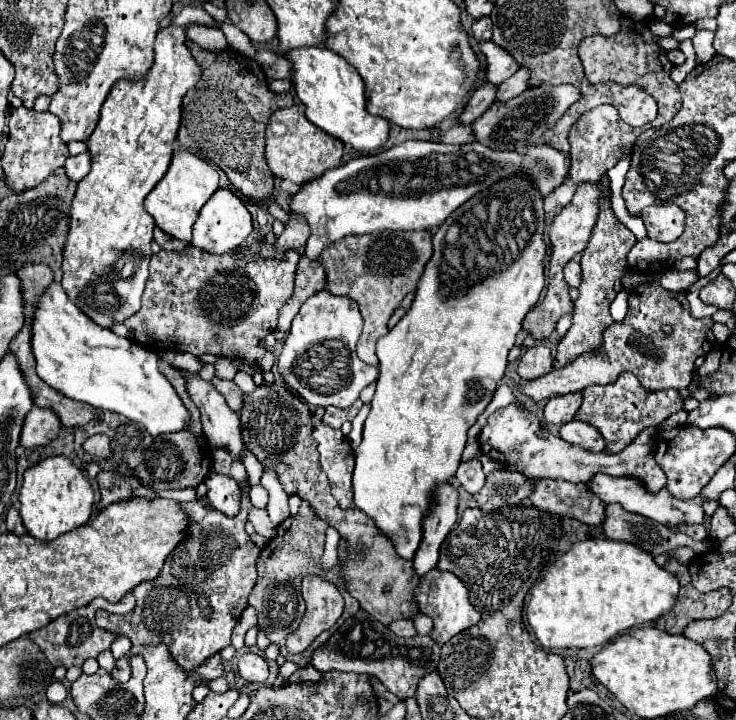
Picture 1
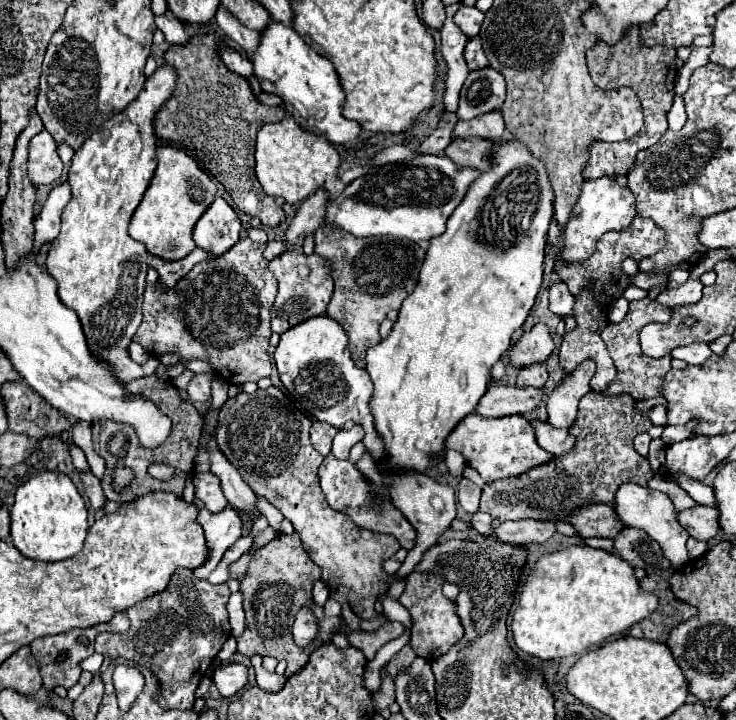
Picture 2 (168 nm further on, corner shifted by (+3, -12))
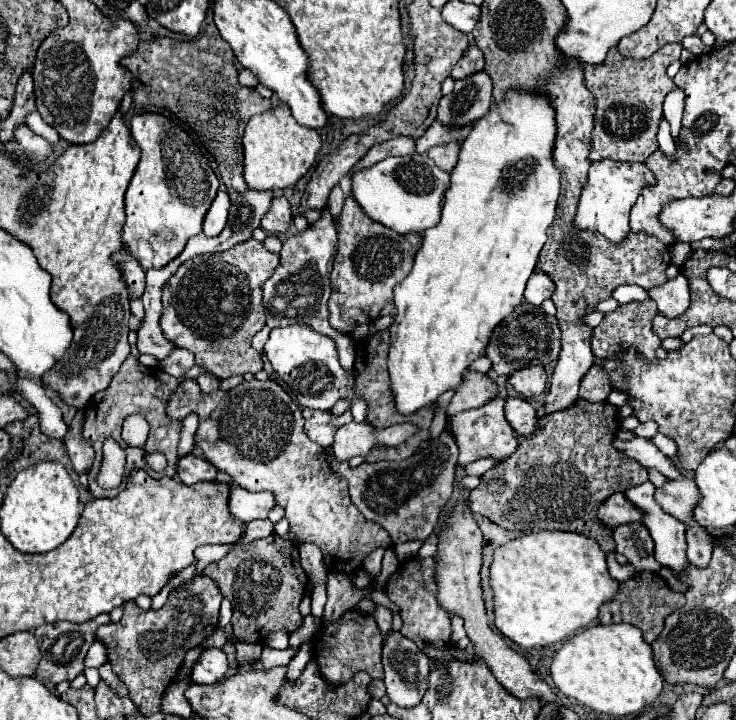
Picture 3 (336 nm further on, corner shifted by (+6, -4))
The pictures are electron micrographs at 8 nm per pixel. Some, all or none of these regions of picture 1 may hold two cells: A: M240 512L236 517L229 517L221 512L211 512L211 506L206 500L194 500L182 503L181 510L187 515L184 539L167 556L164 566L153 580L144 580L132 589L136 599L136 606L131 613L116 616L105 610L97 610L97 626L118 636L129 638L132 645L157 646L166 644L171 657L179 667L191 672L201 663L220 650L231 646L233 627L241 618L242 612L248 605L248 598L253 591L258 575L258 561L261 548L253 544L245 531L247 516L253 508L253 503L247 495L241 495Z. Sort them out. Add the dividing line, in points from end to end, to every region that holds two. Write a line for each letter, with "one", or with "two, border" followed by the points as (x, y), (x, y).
A: one

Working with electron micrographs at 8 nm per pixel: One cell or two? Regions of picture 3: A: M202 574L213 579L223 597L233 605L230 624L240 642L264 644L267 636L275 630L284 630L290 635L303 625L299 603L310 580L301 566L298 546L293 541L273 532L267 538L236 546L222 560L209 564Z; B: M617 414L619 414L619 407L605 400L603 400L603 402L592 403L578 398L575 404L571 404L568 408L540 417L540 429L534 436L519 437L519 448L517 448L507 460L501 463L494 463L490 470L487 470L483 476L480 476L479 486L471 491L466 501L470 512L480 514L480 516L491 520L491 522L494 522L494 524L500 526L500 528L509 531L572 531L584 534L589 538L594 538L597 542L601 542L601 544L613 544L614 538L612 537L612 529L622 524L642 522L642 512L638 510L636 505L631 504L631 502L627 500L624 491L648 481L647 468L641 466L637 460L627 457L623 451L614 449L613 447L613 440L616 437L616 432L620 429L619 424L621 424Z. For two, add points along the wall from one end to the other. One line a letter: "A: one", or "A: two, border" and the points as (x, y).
A: one
B: two, border (623, 493), (615, 491), (596, 508), (597, 518), (604, 525), (612, 528)

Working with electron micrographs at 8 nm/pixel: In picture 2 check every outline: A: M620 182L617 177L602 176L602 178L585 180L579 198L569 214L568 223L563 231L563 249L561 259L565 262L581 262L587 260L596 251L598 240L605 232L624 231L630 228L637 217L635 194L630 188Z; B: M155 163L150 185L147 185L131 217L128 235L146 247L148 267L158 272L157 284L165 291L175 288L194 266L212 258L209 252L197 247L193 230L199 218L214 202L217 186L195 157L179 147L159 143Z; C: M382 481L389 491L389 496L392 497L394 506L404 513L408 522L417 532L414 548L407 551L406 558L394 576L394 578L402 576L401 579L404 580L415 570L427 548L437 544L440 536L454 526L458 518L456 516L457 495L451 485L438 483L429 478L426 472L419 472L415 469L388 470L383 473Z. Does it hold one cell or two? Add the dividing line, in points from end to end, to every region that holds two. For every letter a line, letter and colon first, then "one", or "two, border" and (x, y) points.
A: one
B: two, border (197, 247), (184, 257), (174, 260), (166, 260), (155, 255), (149, 255)
C: one

